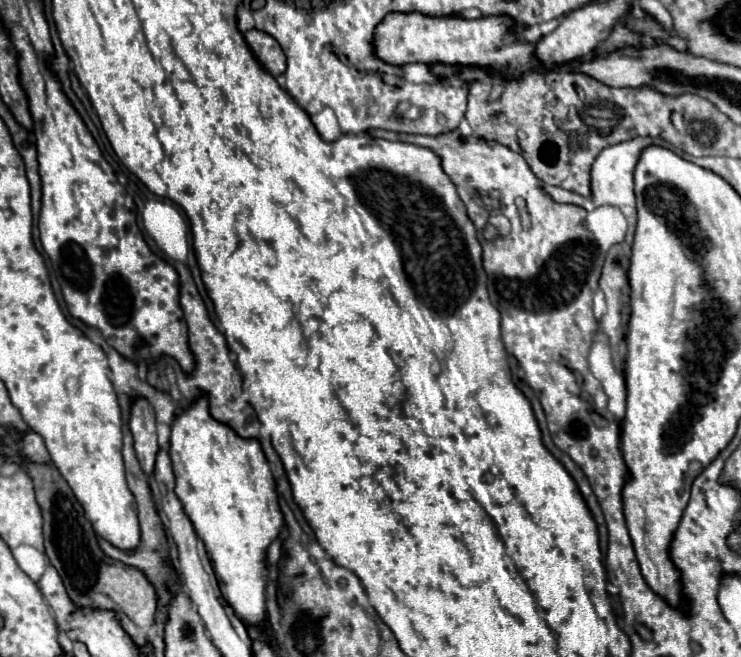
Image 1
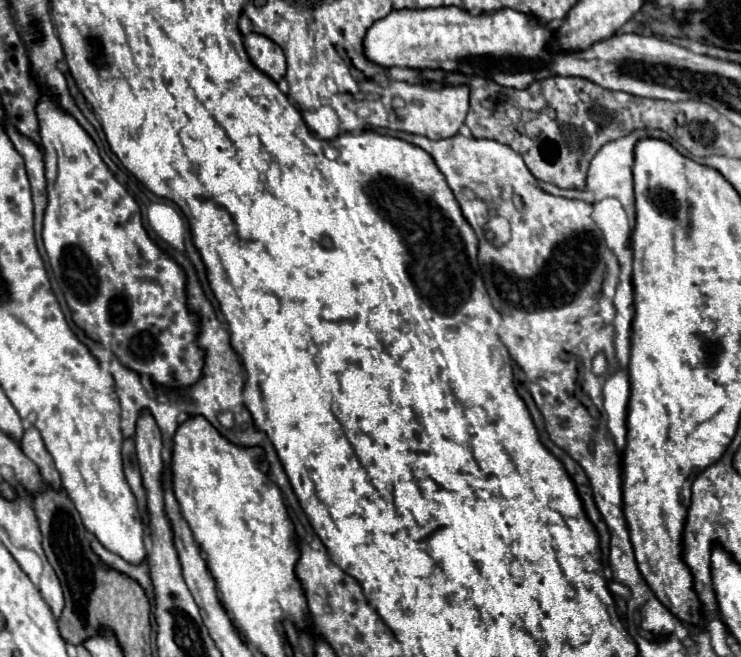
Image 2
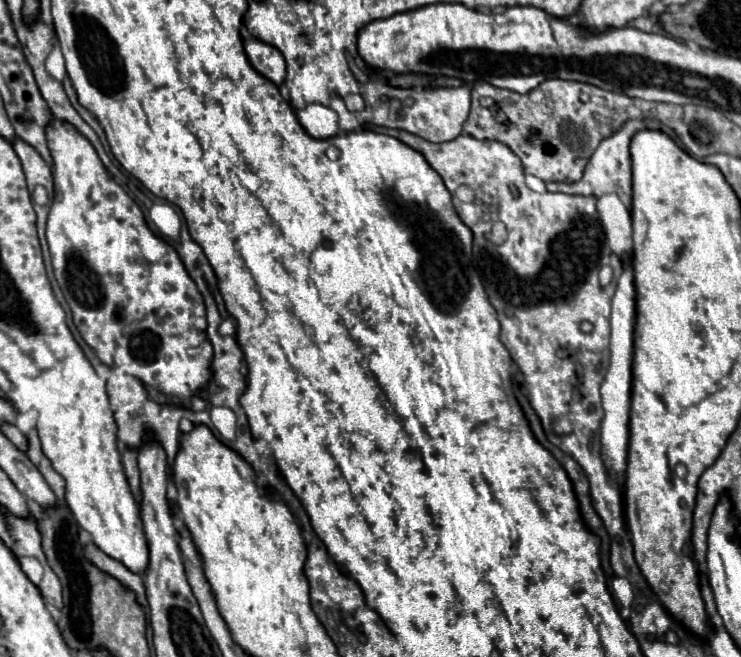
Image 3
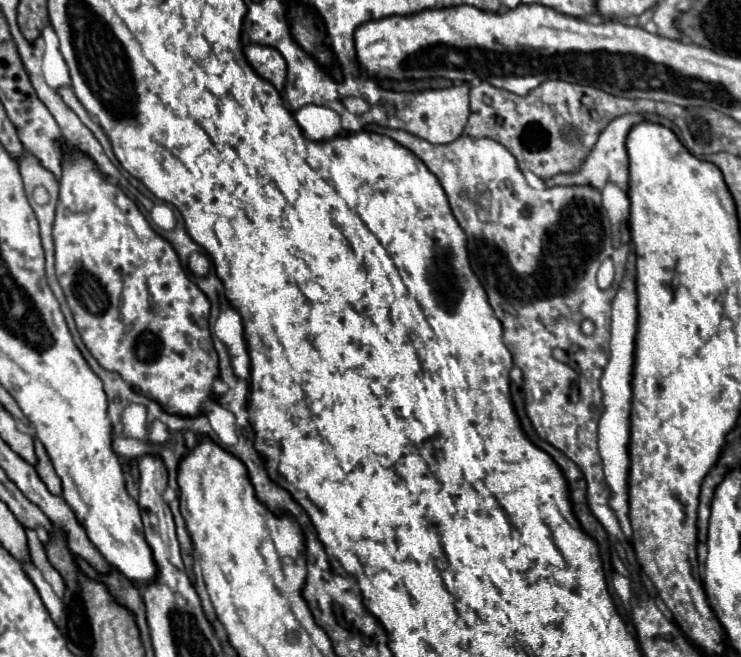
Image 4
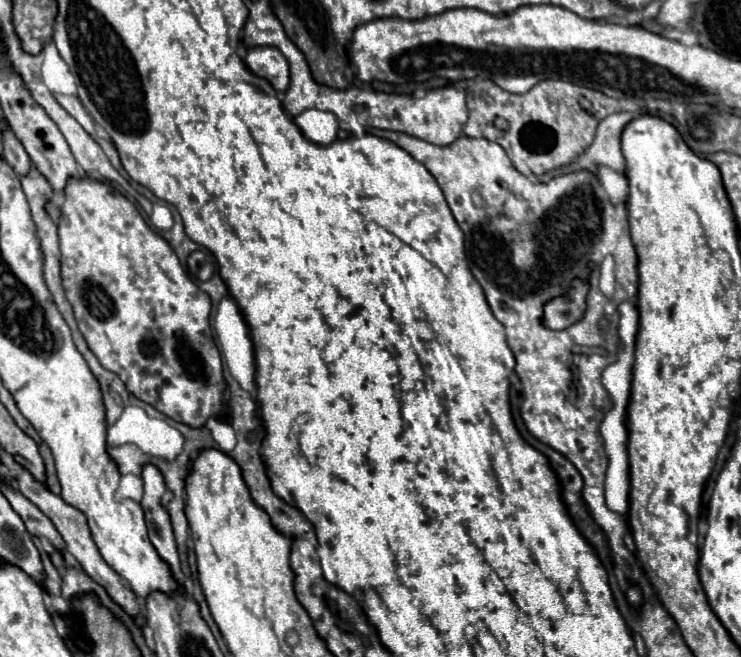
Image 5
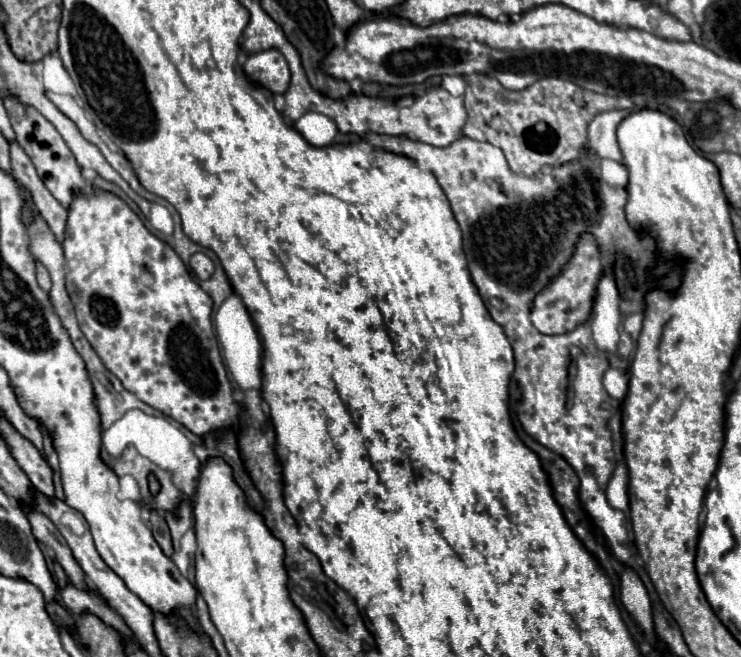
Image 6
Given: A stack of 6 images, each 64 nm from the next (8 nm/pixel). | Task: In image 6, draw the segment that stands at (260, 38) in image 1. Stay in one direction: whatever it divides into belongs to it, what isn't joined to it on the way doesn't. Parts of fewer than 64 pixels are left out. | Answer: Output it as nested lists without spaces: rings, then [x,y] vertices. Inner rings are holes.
[[[276,50],[258,52],[258,54],[248,56],[244,64],[244,72],[250,82],[256,82],[268,88],[272,94],[284,94],[290,84],[288,64],[284,56],[280,56],[280,52]]]

